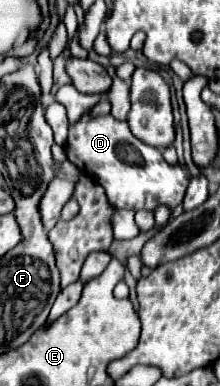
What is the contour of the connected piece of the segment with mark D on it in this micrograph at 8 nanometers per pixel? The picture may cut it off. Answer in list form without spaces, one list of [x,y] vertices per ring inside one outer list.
[[[85,114],[75,126],[69,128],[65,152],[69,162],[103,186],[113,208],[153,212],[157,206],[167,206],[173,210],[183,202],[187,184],[191,180],[185,164],[167,164],[157,148],[147,148],[147,144],[135,140],[129,124],[113,118],[111,114],[97,118],[89,118],[89,114]]]

